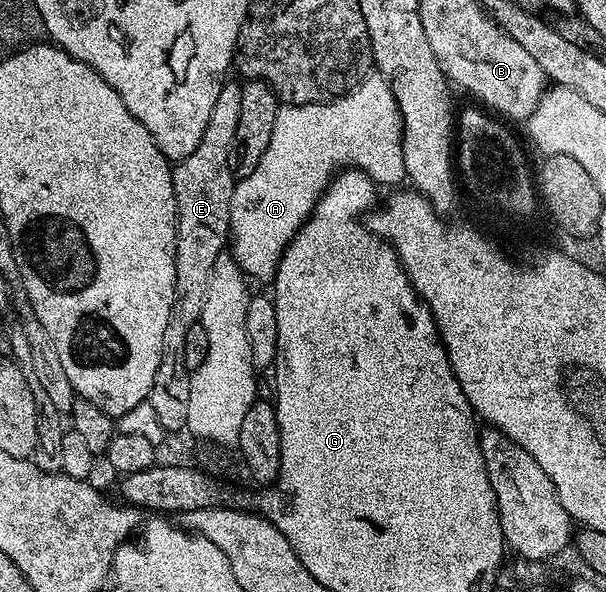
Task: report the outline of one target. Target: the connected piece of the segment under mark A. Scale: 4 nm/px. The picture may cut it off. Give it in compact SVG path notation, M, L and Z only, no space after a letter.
M380 73L366 75L365 80L358 83L353 90L324 103L287 103L278 106L275 125L271 128L271 141L267 141L267 149L263 157L259 157L259 165L255 165L249 175L242 175L234 182L229 198L231 253L250 280L272 280L281 254L296 237L301 226L309 220L334 175L342 169L364 171L377 185L397 183L406 178L401 114L389 87L389 80Z

